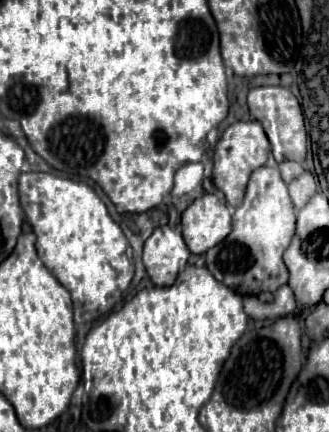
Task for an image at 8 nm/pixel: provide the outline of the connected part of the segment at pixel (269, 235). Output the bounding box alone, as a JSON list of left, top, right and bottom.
[205,166,295,296]

